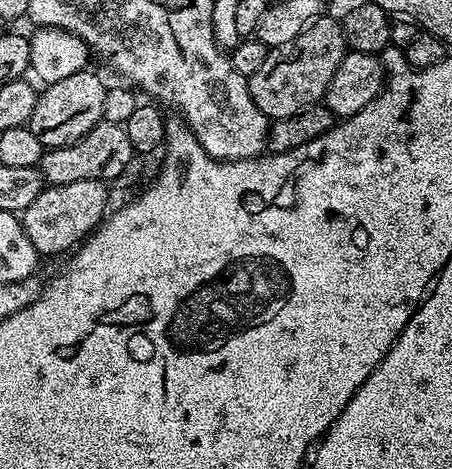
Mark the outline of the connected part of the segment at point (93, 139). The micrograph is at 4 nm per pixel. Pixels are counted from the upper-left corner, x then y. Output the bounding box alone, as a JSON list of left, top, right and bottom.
[38,121,134,187]

